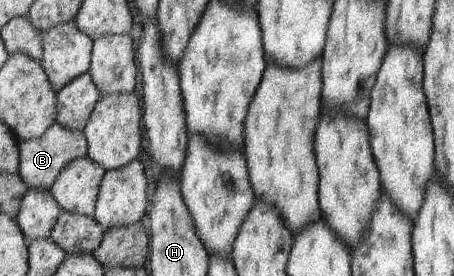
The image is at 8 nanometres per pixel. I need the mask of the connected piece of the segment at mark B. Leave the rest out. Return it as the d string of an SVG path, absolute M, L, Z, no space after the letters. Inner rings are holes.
M56 123L40 139L22 142L20 155L21 166L18 172L29 189L51 190L68 164L74 160L88 157L89 145L85 132L71 130Z

